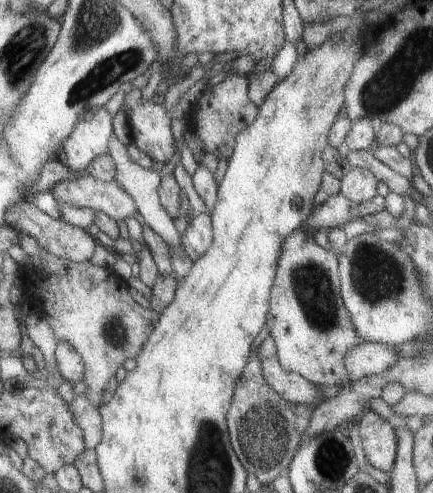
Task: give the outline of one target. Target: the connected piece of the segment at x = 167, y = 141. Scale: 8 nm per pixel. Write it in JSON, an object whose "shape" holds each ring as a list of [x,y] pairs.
{"shape":[[[133,87],[125,98],[131,138],[137,147],[136,152],[144,152],[153,161],[165,164],[175,154],[175,138],[171,132],[171,118],[165,105],[147,100],[142,94],[145,90]]]}

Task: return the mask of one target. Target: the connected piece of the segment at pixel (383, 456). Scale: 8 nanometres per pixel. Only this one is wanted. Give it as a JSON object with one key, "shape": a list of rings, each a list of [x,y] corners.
{"shape":[[[365,410],[358,421],[364,452],[373,468],[391,472],[396,466],[400,440],[397,429],[377,412]]]}

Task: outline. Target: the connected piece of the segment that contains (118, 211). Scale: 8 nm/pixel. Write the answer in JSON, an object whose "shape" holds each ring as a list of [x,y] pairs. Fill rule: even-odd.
{"shape":[[[86,173],[79,178],[63,179],[51,188],[52,196],[61,204],[99,210],[117,222],[135,216],[137,205],[117,179],[104,181]]]}

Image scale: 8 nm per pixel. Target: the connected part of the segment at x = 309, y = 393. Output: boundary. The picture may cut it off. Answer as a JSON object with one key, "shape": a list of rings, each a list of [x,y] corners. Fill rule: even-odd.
{"shape":[[[269,335],[258,347],[262,356],[265,378],[273,390],[295,404],[320,404],[326,398],[321,394],[319,385],[313,384],[304,376],[289,372],[280,363],[276,340]]]}

